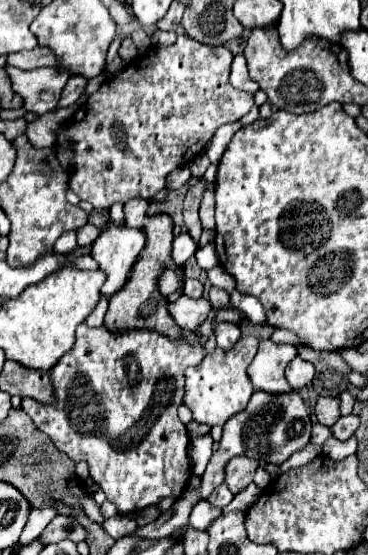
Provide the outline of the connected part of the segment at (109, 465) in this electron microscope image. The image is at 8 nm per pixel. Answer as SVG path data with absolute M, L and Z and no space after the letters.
M211 309L209 317L195 329L195 333L199 335L199 341L197 343L189 343L187 339L169 339L167 335L159 335L157 331L149 331L149 329L121 329L121 331L109 331L105 325L101 327L89 327L87 323L81 323L77 327L77 339L75 339L75 345L71 351L67 351L57 363L55 367L49 371L51 375L51 383L53 383L53 393L55 393L55 403L53 405L45 405L45 403L39 403L31 397L25 397L23 403L21 403L21 409L33 419L33 423L49 435L49 439L55 443L55 447L59 451L63 451L69 459L73 459L75 463L77 461L85 461L89 465L89 473L91 473L91 479L103 489L103 493L107 495L107 499L117 507L119 513L135 513L135 511L141 511L145 507L151 507L151 505L157 505L163 497L173 497L177 499L181 495L181 491L185 489L185 481L189 483L191 479L191 461L189 461L189 435L187 435L187 429L185 425L179 421L177 417L177 407L181 405L181 399L183 399L183 385L185 385L185 369L191 367L191 365L197 365L203 361L205 357L205 343L211 335L211 323L213 323L213 317L219 309Z

